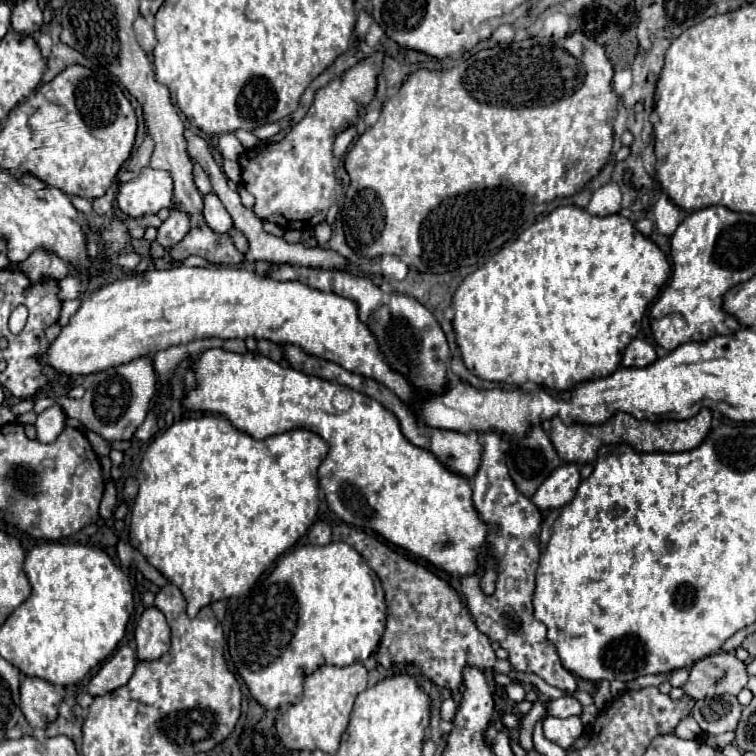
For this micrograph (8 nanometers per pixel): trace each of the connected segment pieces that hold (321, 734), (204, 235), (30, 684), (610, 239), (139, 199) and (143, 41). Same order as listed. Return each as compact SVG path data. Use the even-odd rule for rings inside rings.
M352 663L348 667L322 665L304 681L304 697L300 703L288 707L288 711L278 719L276 731L286 749L320 749L324 753L336 753L340 747L340 737L348 725L350 711L358 693L366 689L368 671L362 663Z
M206 225L190 229L190 233L176 247L172 247L170 255L178 261L190 255L198 255L212 263L226 265L238 265L245 260L245 255L236 249L228 233L212 233L210 229L206 229Z
M26 677L20 685L20 709L30 727L46 729L58 717L60 701L60 691L44 679Z
M574 205L558 207L546 219L530 225L524 233L520 233L516 241L506 243L496 255L492 255L486 261L484 267L470 273L456 289L454 299L452 299L452 307L454 307L452 325L454 325L456 343L460 347L464 365L470 373L474 373L476 377L486 379L486 381L496 381L496 383L506 383L506 385L524 385L524 383L532 381L550 391L568 391L570 387L574 387L580 381L612 375L620 367L622 351L640 331L640 323L642 323L642 315L644 315L646 307L658 295L658 291L666 283L668 275L670 275L670 265L666 261L666 255L658 249L658 245L654 245L648 237L644 237L640 231L636 231L634 223L630 219L626 219L624 215L616 213L616 215L608 215L608 217L594 217L588 211L574 207Z
M144 167L142 173L134 181L128 181L120 187L118 207L124 215L128 215L132 219L140 219L144 215L156 215L164 207L170 209L172 207L172 179L170 179L170 175L164 171L156 171L152 167Z
M138 15L136 21L134 21L134 31L136 31L136 39L138 39L138 43L142 45L142 49L144 49L146 53L152 53L152 49L154 49L154 45L156 45L154 27L148 25L142 15Z

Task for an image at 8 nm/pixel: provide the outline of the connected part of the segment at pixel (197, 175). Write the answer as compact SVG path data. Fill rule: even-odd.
M194 165L194 183L196 183L196 187L198 187L198 191L200 191L202 195L212 193L210 179L208 179L208 175L202 171L202 167L200 167L200 165Z

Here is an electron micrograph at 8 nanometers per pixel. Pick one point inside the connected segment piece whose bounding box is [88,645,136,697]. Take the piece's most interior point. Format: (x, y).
(116, 671)

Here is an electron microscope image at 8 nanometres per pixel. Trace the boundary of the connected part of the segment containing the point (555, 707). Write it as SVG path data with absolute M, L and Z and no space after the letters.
M564 695L560 699L550 701L548 709L550 709L550 715L554 715L554 717L572 717L572 715L578 717L578 715L582 715L582 705L572 695Z

